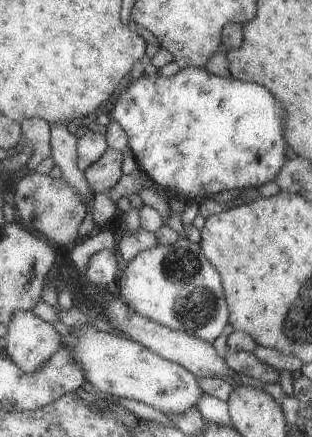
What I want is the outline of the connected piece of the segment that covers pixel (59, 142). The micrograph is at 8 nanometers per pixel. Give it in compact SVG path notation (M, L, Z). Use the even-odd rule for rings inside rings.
M66 122L54 123L51 132L51 145L53 146L53 156L55 164L60 166L63 177L85 198L94 197L91 184L86 178L85 172L78 166L78 143Z

